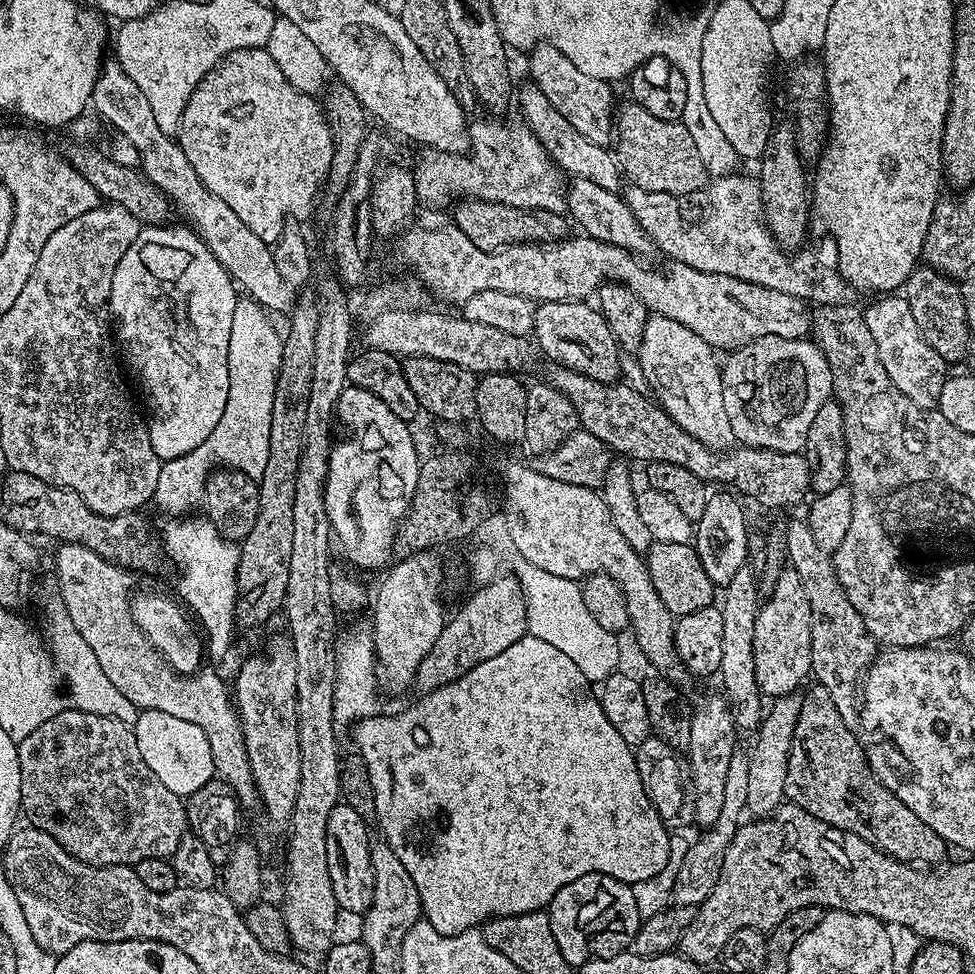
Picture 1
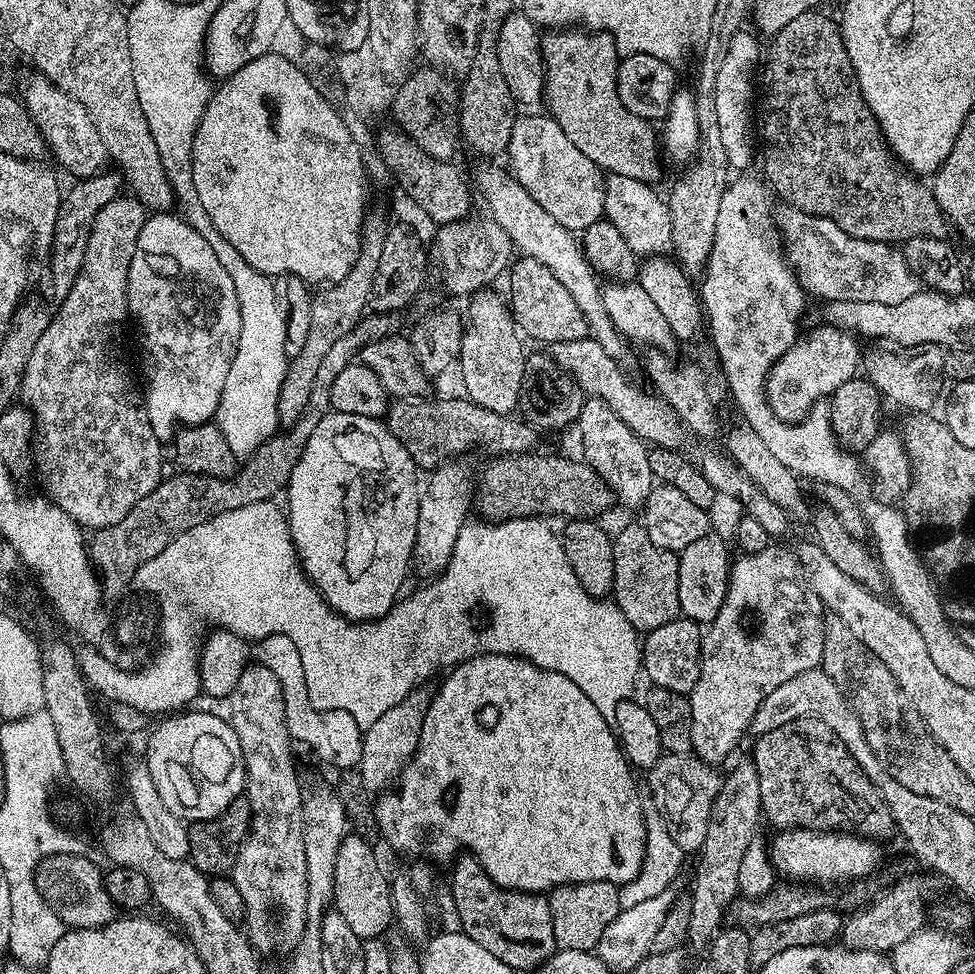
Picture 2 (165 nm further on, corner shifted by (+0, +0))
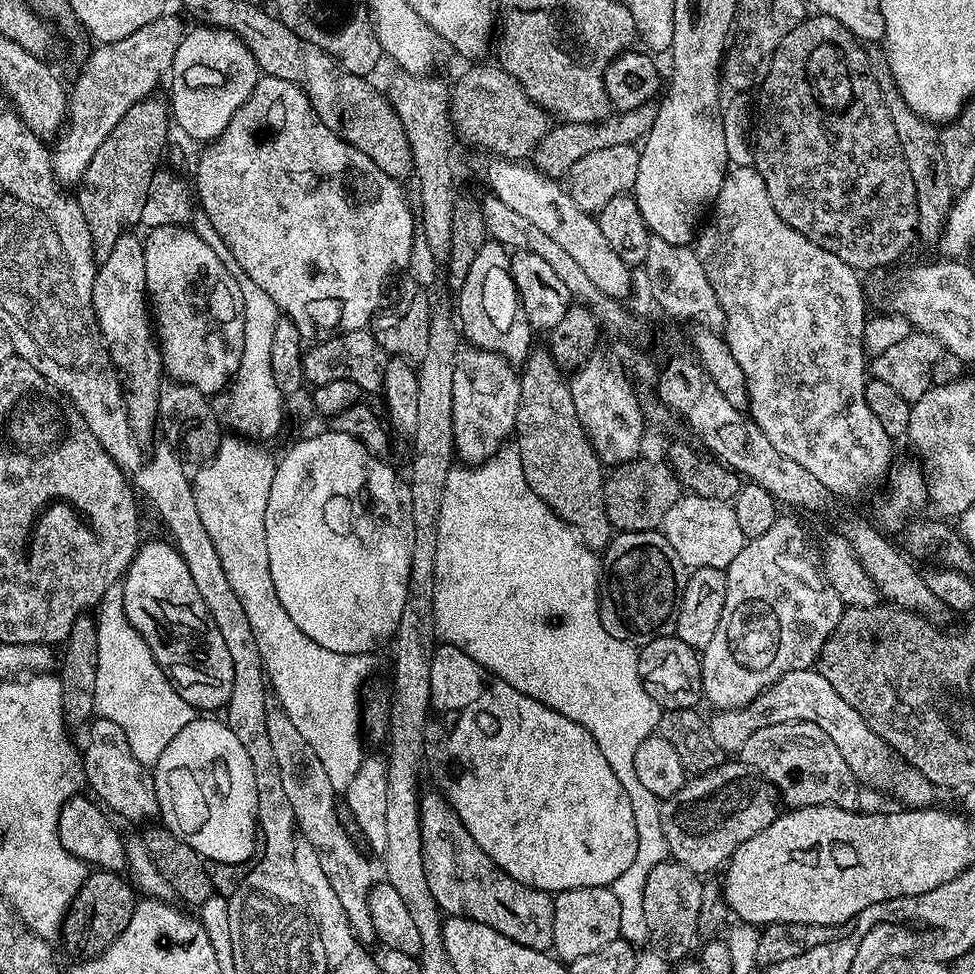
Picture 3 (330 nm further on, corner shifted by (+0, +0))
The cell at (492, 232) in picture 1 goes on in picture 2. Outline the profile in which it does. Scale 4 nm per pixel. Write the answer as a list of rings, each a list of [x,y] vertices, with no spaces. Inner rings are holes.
[[[391,126],[391,127],[392,128],[384,128],[381,130],[381,132],[379,130],[378,135],[375,137],[374,140],[374,148],[375,150],[377,149],[378,151],[380,151],[380,156],[382,159],[384,159],[385,166],[388,167],[389,170],[392,171],[394,175],[396,175],[397,182],[401,184],[401,186],[399,187],[402,189],[402,192],[406,195],[409,195],[410,198],[414,198],[414,202],[418,202],[419,206],[421,206],[421,210],[423,210],[429,216],[431,223],[433,225],[444,224],[443,226],[451,226],[455,224],[457,220],[465,219],[465,217],[467,217],[469,213],[471,213],[468,211],[470,211],[472,208],[472,198],[474,200],[474,196],[473,193],[470,191],[470,188],[469,188],[470,193],[468,193],[468,188],[466,185],[464,185],[464,180],[462,177],[460,177],[459,170],[456,169],[454,166],[455,163],[439,159],[435,155],[432,155],[433,157],[427,156],[427,154],[424,153],[422,149],[420,149],[423,147],[421,147],[421,145],[417,143],[417,141],[413,140],[412,137],[409,136],[407,132],[401,130],[399,127],[396,126]]]

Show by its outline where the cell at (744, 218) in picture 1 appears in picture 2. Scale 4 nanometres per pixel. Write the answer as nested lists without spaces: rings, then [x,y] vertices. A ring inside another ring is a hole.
[[[788,206],[783,209],[780,220],[778,216],[778,232],[782,237],[782,248],[786,253],[786,259],[796,274],[796,280],[809,297],[821,296],[824,302],[830,300],[845,300],[846,302],[880,302],[886,306],[894,306],[898,302],[906,302],[918,291],[918,279],[915,274],[907,268],[904,256],[899,247],[854,238],[842,230],[828,218],[811,216],[800,212],[794,207]]]

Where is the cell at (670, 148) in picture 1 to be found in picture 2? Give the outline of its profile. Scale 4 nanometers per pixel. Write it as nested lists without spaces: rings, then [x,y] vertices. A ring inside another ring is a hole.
[[[548,30],[540,37],[540,53],[544,59],[544,99],[548,104],[547,111],[552,119],[562,126],[566,138],[590,158],[605,173],[622,178],[638,178],[638,182],[655,185],[660,176],[660,160],[662,161],[662,144],[651,123],[638,114],[630,114],[626,106],[622,106],[622,98],[618,98],[616,89],[616,71],[621,57],[616,50],[614,38],[608,32],[591,30]]]

